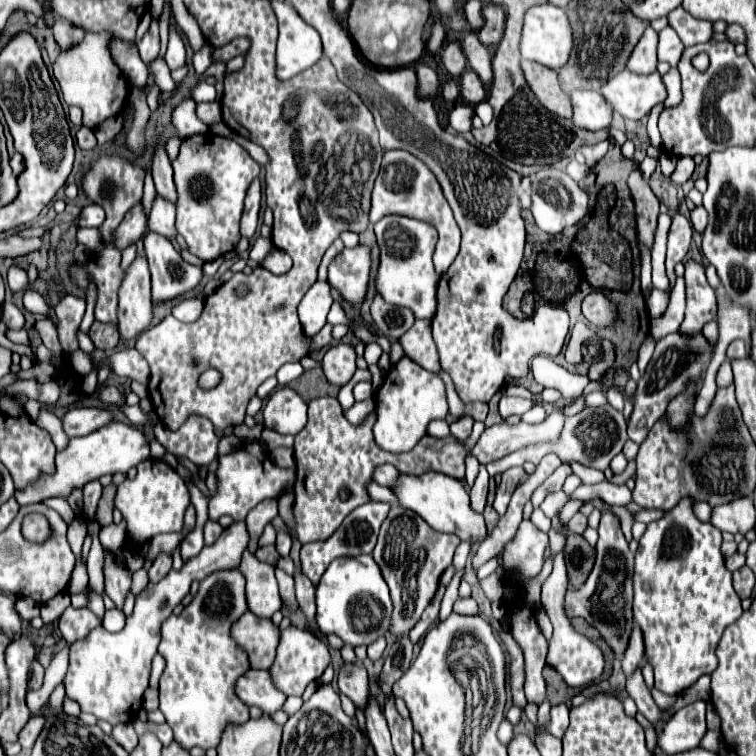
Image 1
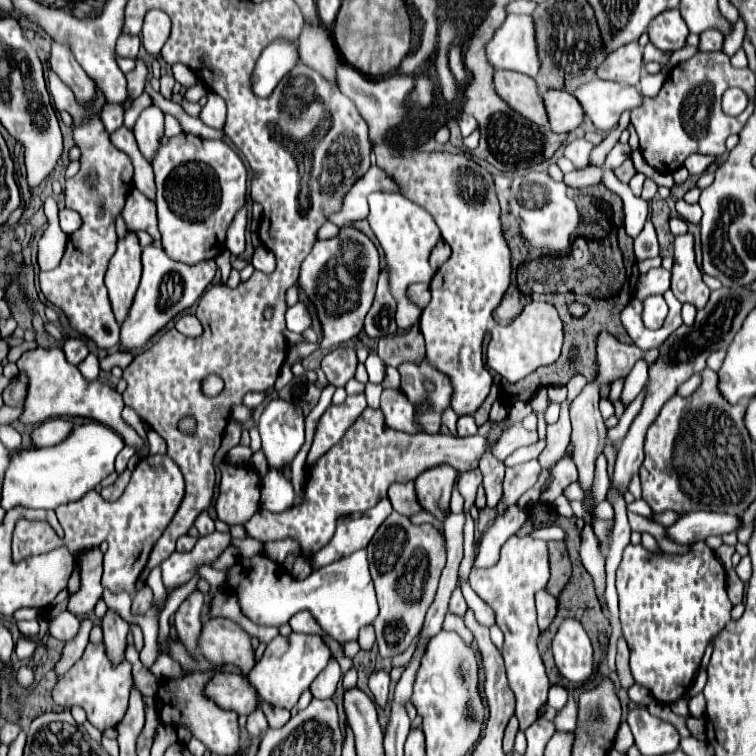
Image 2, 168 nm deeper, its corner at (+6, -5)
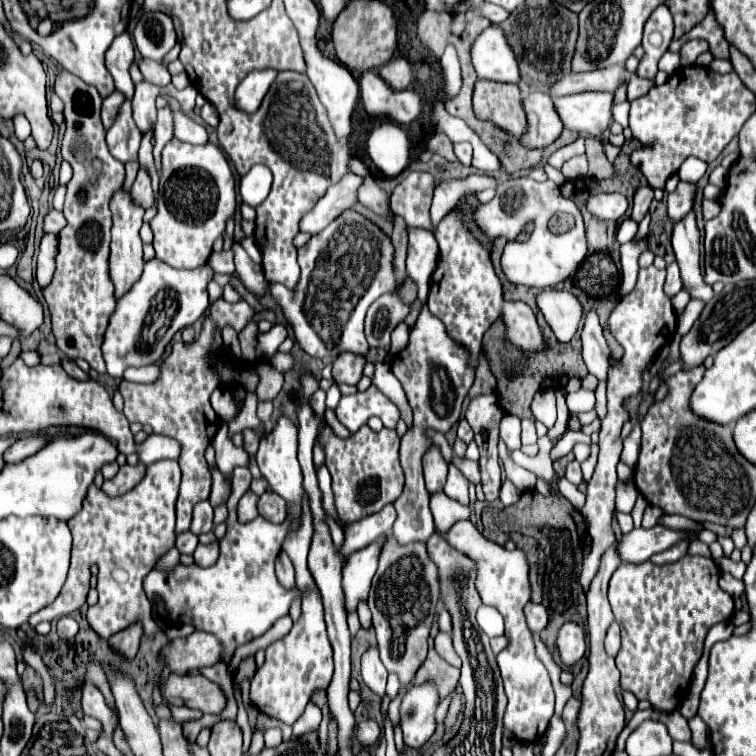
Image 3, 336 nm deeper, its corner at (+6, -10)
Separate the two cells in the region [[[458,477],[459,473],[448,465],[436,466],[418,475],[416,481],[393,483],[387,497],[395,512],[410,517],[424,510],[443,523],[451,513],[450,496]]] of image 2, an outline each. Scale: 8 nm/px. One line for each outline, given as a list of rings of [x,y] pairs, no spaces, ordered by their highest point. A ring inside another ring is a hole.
[[[448,465],[429,468],[418,475],[414,481],[415,493],[421,510],[429,512],[440,522],[447,521],[450,512],[450,496],[459,473]]]
[[[414,481],[393,483],[387,490],[387,497],[393,506],[393,511],[404,516],[410,517],[421,510],[417,502]]]

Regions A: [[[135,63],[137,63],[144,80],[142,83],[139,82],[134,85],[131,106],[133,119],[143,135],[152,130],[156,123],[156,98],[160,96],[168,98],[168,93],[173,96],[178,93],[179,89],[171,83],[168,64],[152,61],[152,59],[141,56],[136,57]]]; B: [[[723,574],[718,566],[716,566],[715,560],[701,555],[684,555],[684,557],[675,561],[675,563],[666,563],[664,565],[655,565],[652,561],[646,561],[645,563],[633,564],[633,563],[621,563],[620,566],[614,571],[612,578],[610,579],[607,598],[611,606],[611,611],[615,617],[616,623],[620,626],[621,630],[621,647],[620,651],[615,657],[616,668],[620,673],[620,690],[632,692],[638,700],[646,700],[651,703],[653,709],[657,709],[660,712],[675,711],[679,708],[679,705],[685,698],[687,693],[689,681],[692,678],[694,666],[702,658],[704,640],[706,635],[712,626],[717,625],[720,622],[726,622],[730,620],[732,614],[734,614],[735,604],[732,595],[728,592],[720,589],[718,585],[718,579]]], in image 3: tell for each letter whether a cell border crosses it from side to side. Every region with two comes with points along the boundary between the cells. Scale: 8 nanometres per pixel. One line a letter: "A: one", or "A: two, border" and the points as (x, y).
A: two, border (144, 80), (158, 85), (170, 83)
B: one

